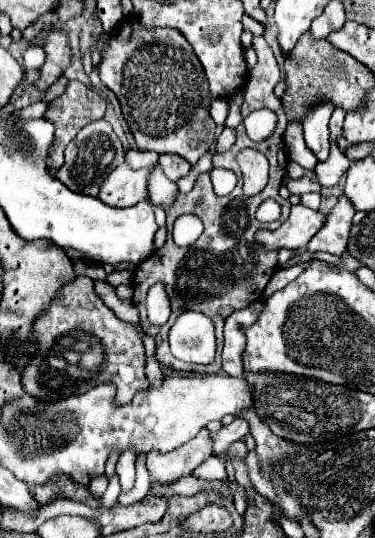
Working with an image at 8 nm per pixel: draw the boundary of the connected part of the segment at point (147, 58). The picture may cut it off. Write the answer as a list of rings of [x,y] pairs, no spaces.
[[[124,17],[116,33],[108,39],[108,45],[102,53],[100,63],[100,79],[112,89],[122,105],[124,119],[136,139],[140,151],[156,151],[156,153],[176,153],[184,157],[190,165],[194,165],[214,143],[216,123],[210,117],[210,91],[208,79],[194,55],[190,43],[174,29],[142,29],[140,21],[132,17]]]

